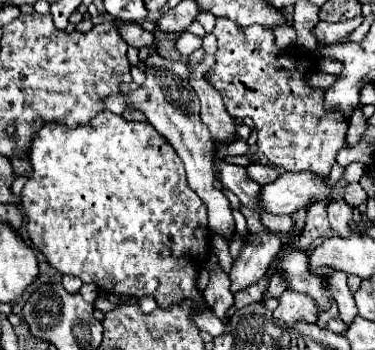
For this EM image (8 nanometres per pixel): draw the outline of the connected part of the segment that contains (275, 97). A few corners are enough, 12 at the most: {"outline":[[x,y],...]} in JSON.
{"outline":[[216,19],[206,73],[286,171],[330,173],[348,119],[314,57]]}

